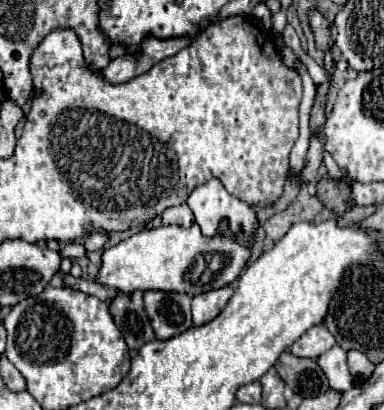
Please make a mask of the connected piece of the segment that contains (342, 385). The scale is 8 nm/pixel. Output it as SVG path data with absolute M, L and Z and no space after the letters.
M333 346L325 354L317 358L317 364L329 378L329 386L337 390L339 394L347 392L353 388L353 376L347 368L347 352L341 346Z

